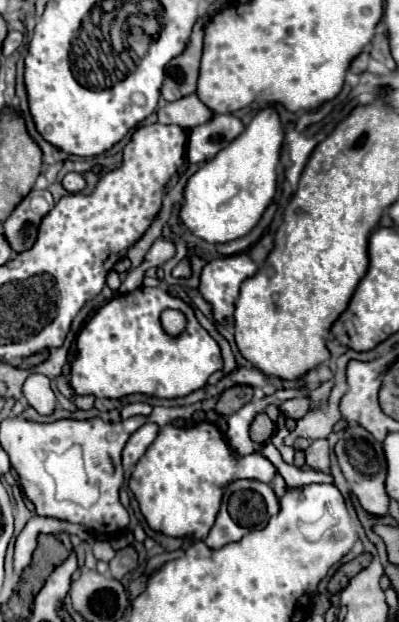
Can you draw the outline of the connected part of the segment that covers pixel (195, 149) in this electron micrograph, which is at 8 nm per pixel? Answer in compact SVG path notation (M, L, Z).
M213 113L211 121L197 125L189 133L187 157L191 163L211 161L221 149L225 149L239 133L243 131L243 123L235 115Z

